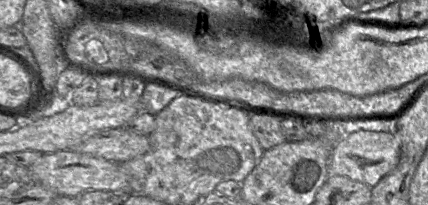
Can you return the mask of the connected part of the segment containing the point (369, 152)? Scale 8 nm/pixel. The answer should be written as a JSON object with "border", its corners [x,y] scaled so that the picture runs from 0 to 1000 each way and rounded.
{"border":[[[836,629],[808,654],[778,712],[766,790],[766,839],[808,859],[869,917],[928,810],[932,780],[935,693],[921,644]]]}

